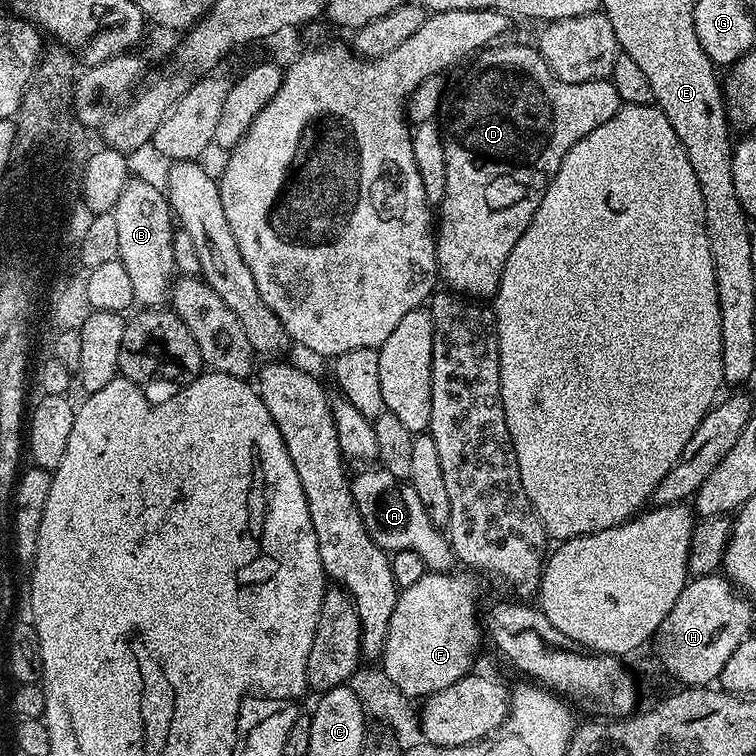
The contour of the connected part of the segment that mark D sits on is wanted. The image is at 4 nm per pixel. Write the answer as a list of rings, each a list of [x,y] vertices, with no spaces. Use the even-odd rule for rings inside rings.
[[[503,44],[483,49],[471,61],[471,63],[473,62],[472,69],[465,74],[464,81],[456,88],[456,93],[453,96],[451,93],[447,97],[448,125],[445,123],[442,128],[444,149],[446,150],[446,194],[438,206],[438,223],[434,228],[436,233],[436,270],[439,279],[443,283],[445,280],[449,284],[445,285],[453,293],[464,298],[475,298],[480,302],[487,301],[484,300],[487,296],[488,299],[495,297],[500,285],[500,275],[506,266],[506,258],[510,258],[510,250],[514,250],[514,242],[518,242],[518,238],[522,238],[526,226],[530,226],[530,222],[534,218],[534,210],[538,210],[538,206],[542,202],[542,194],[546,194],[554,174],[558,174],[558,166],[562,166],[562,158],[570,150],[570,146],[574,146],[574,142],[586,138],[586,134],[590,134],[590,130],[598,130],[598,126],[602,126],[602,122],[614,118],[614,114],[622,106],[618,90],[614,90],[611,79],[591,80],[581,84],[562,82],[562,78],[555,76],[550,70],[550,66],[546,66],[546,62],[535,47],[527,48],[524,44]]]

